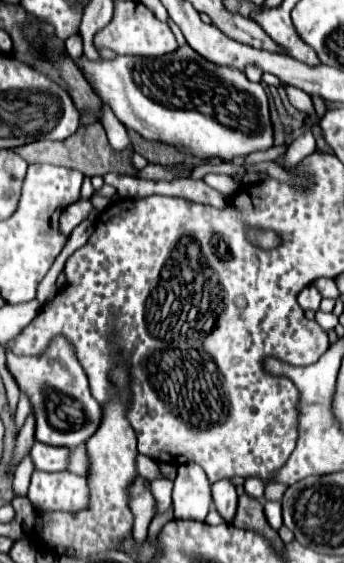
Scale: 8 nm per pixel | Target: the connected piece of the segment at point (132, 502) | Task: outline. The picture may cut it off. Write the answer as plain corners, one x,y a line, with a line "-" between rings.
141,475
137,477
137,481
133,481
133,485
129,485
129,507
133,509
133,537
141,543
147,537
147,527
157,513
149,481

